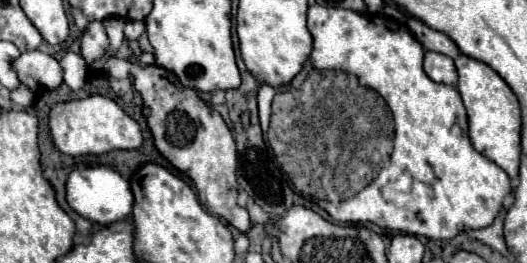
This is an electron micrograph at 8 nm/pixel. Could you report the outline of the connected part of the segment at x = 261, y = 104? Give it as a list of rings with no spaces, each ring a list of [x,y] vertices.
[[[261,83],[261,87],[259,87],[259,93],[257,93],[259,123],[264,137],[266,137],[266,133],[269,129],[271,101],[273,101],[273,97],[275,97],[278,91],[279,88],[271,87],[271,85],[267,85],[267,83]]]

